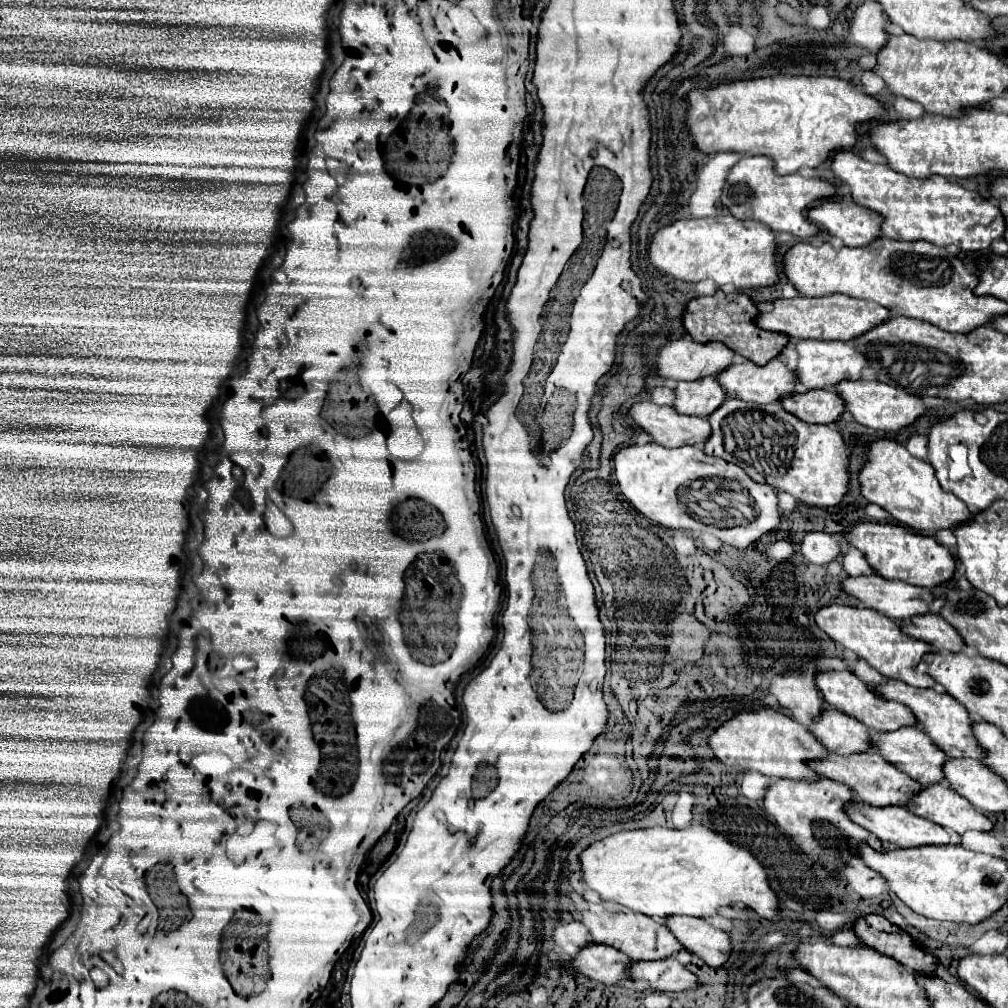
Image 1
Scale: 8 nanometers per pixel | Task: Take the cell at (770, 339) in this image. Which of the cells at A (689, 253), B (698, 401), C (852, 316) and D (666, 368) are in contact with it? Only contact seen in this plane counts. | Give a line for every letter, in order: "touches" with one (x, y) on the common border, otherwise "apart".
A: touches (740, 291)
B: apart
C: touches (769, 330)
D: touches (723, 343)

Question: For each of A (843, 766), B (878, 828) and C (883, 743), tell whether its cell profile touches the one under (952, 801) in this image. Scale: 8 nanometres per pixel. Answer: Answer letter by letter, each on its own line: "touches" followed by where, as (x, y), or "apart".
A: touches (914, 796)
B: touches (927, 819)
C: touches (935, 784)

